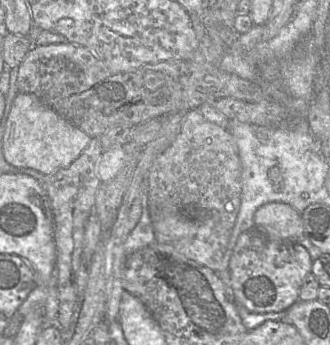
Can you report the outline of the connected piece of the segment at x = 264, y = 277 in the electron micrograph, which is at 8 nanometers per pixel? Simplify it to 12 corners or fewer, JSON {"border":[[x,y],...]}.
{"border":[[255,227],[229,263],[235,301],[252,313],[298,301],[312,260]]}

